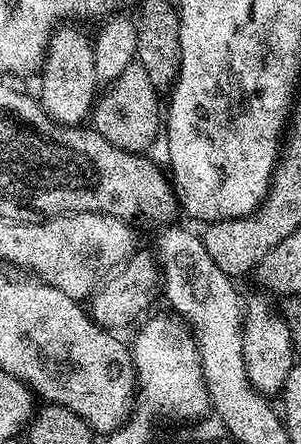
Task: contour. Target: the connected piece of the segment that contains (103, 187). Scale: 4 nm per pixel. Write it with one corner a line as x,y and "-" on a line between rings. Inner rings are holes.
83,126
79,134
83,134
83,150
95,158
95,166
91,166
95,182
87,186
87,198
83,198
83,214
111,215
126,222
139,215
149,220
161,220
159,222
170,219
168,217
173,208
176,209
177,199
171,193
171,184
166,175
155,171
153,158
118,149
89,126

